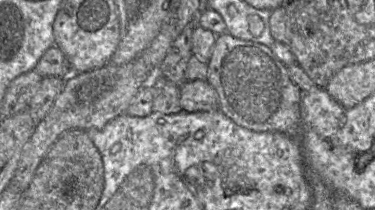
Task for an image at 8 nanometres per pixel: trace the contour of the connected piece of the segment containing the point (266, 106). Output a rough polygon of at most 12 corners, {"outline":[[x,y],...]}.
{"outline":[[225,32],[206,80],[219,110],[300,139],[302,91],[269,47]]}

